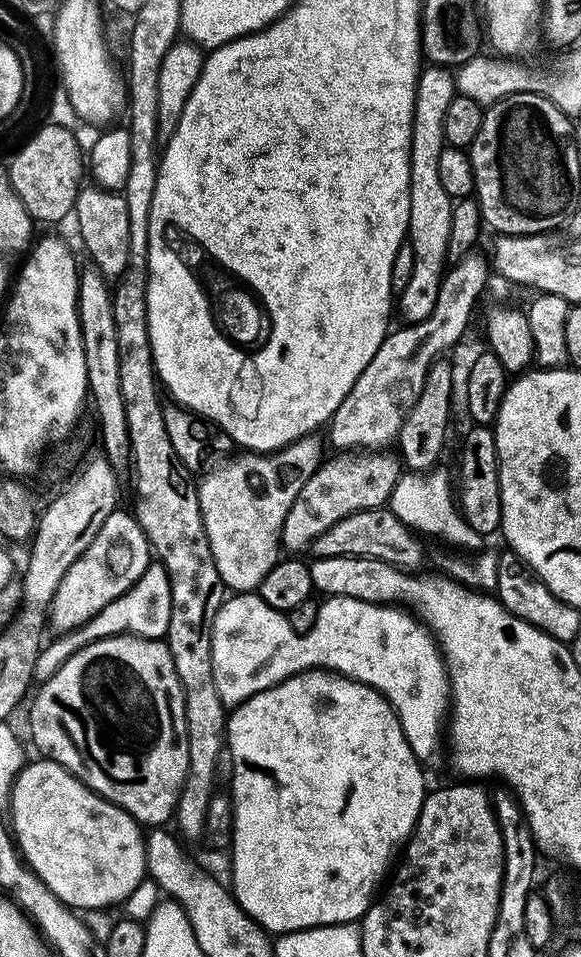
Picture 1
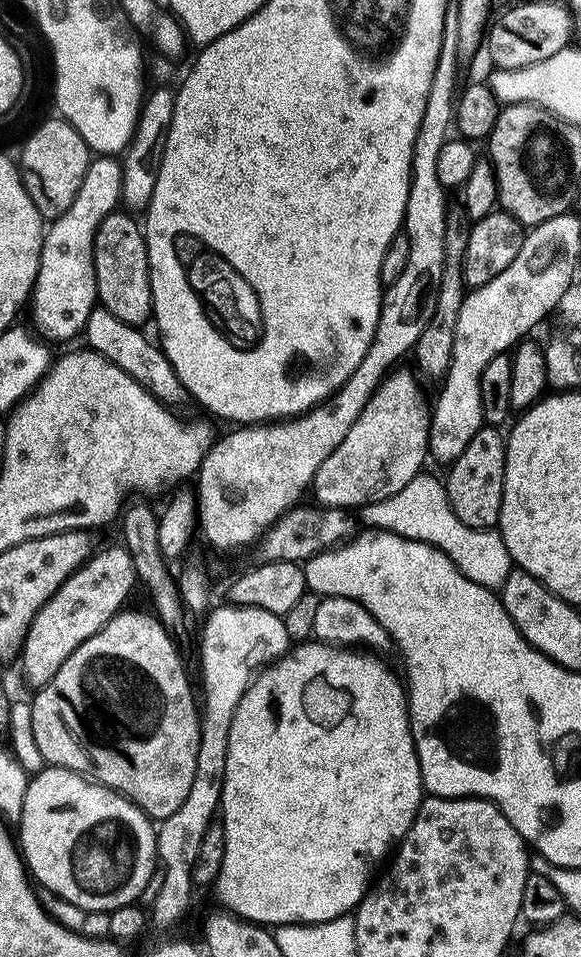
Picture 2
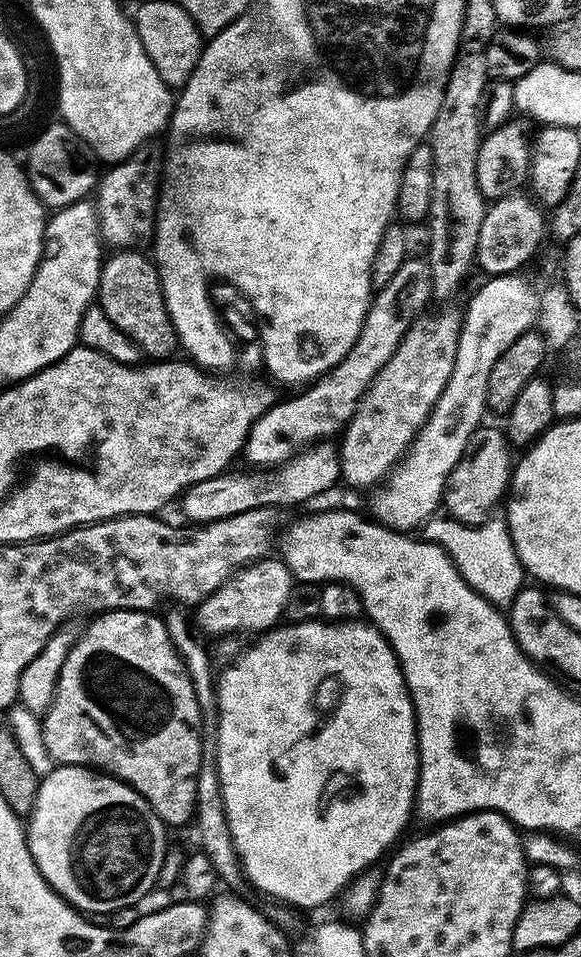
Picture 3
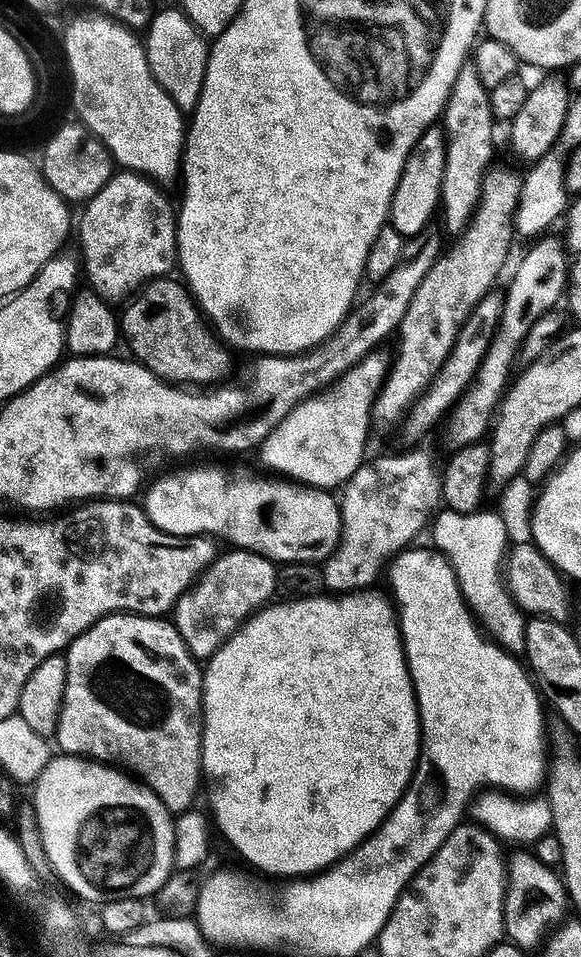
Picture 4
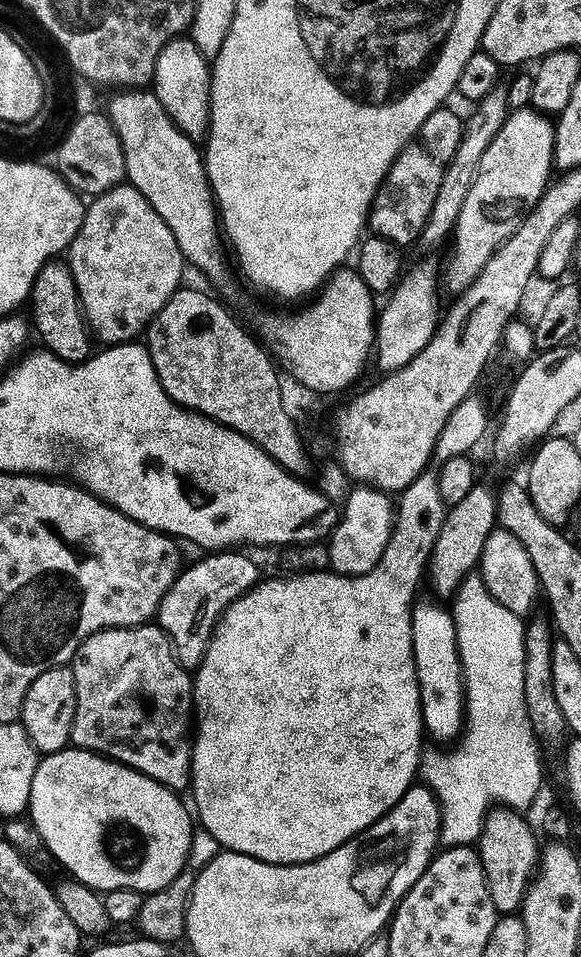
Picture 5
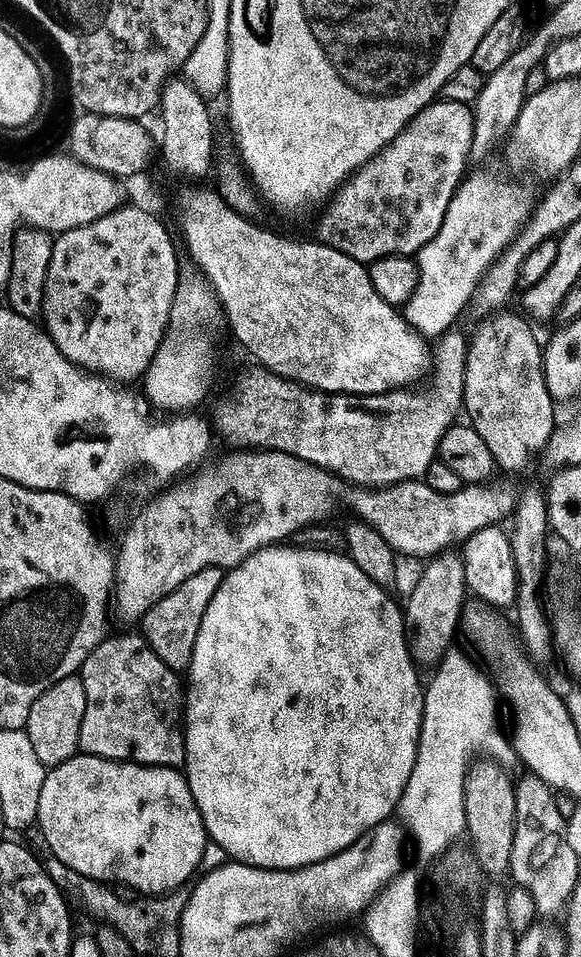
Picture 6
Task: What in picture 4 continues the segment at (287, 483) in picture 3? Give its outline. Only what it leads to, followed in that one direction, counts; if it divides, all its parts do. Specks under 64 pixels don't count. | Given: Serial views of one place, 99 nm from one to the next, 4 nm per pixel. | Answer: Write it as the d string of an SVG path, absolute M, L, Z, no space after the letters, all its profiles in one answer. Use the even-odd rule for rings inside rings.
M373 351L330 388L300 403L261 444L258 457L264 470L305 488L343 489L366 463L368 431L374 428L372 405L389 371L389 353Z

